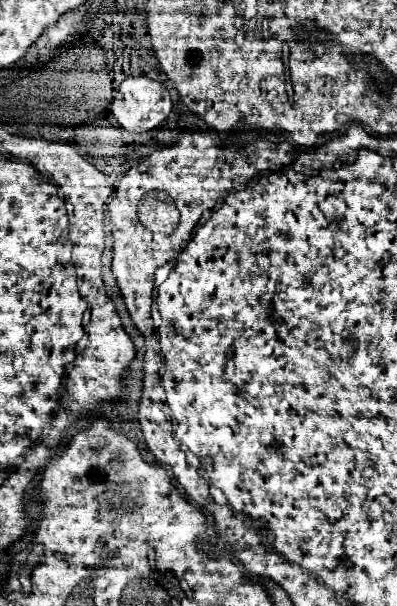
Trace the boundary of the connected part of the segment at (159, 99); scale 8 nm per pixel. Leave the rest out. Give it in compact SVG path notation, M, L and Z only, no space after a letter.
M127 78L115 92L111 114L129 132L157 128L171 114L171 96L151 78Z

